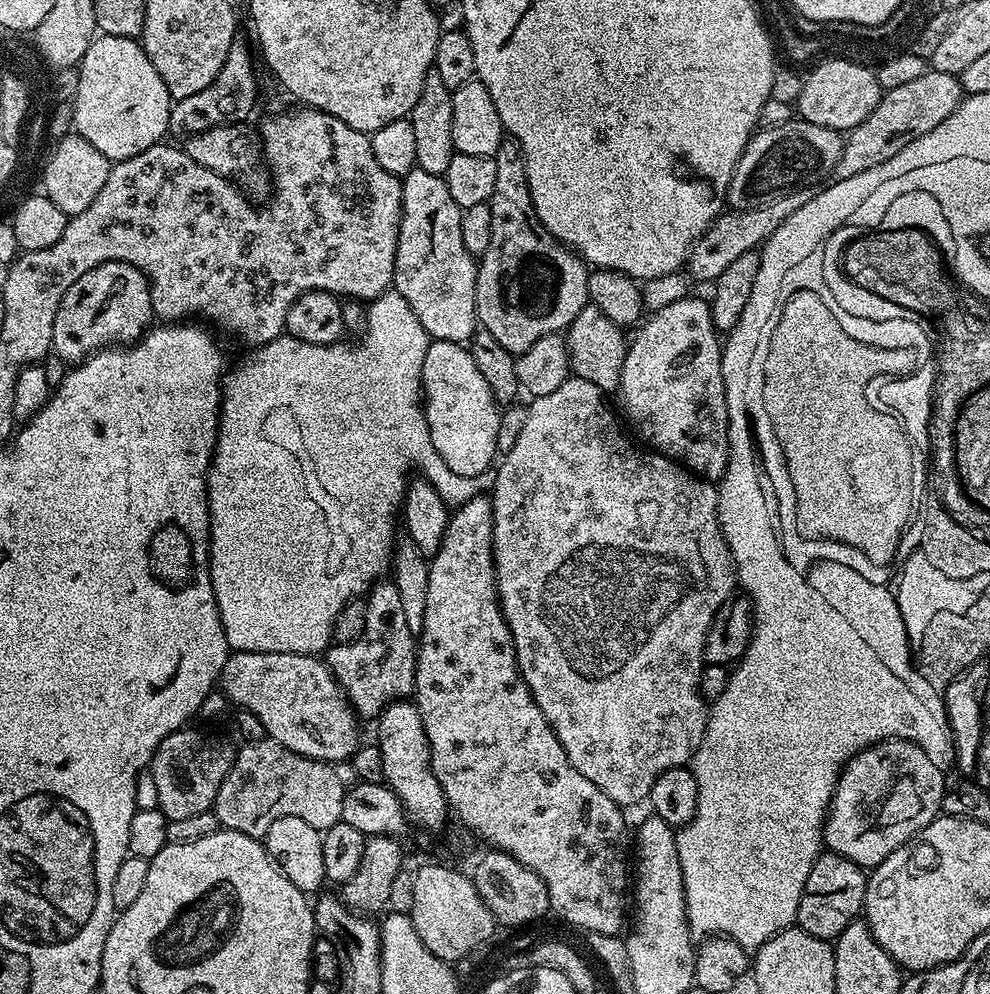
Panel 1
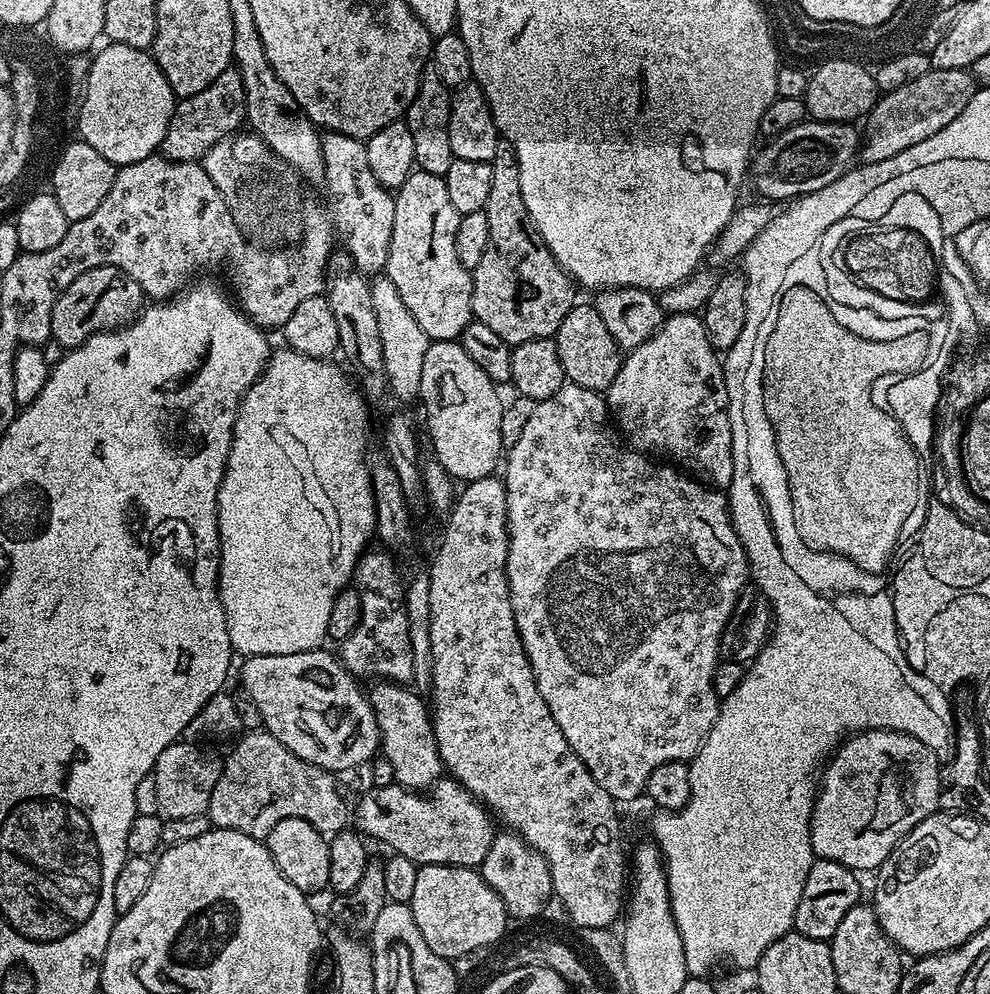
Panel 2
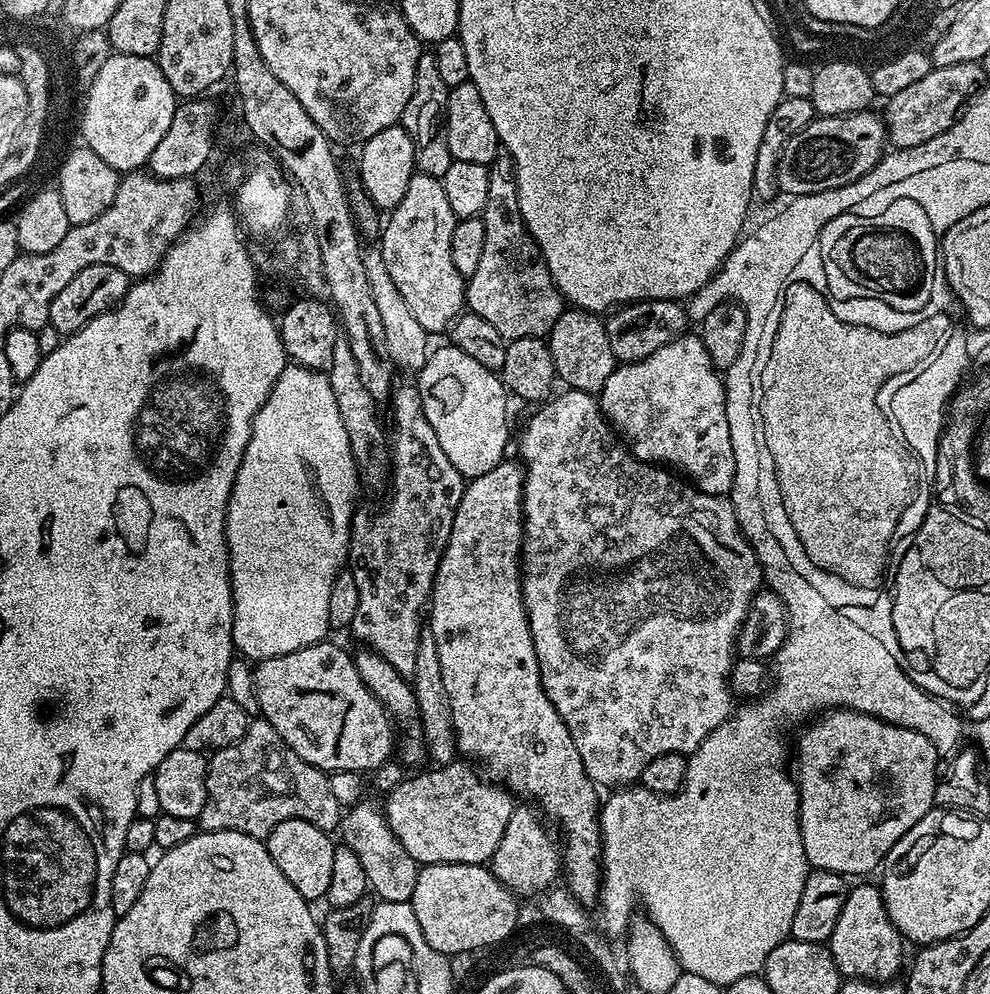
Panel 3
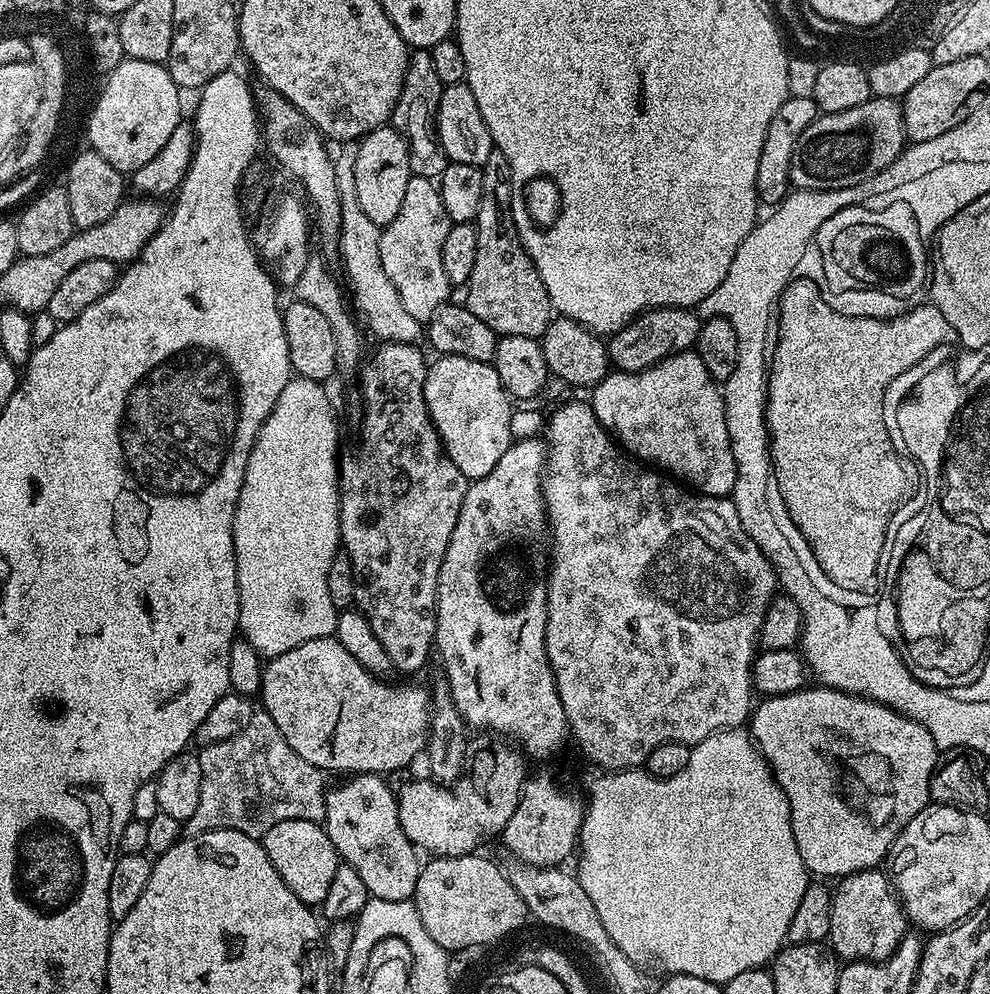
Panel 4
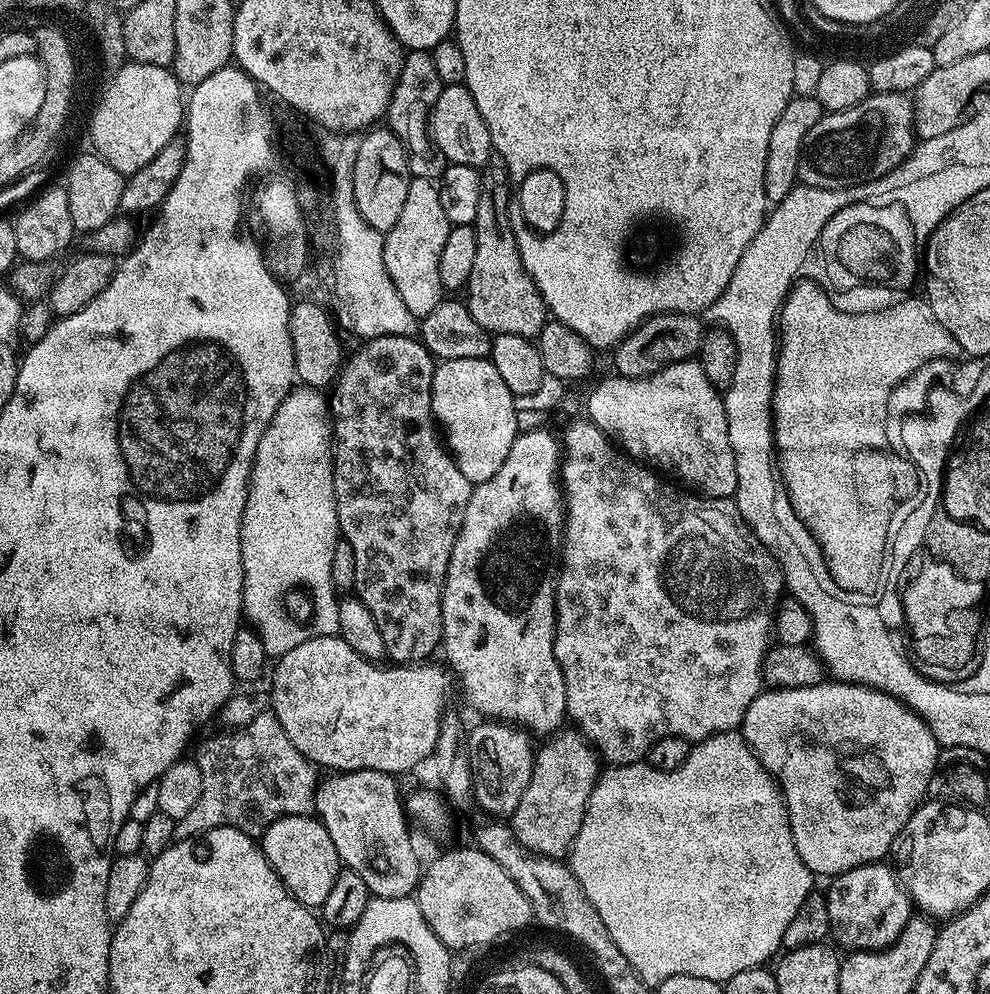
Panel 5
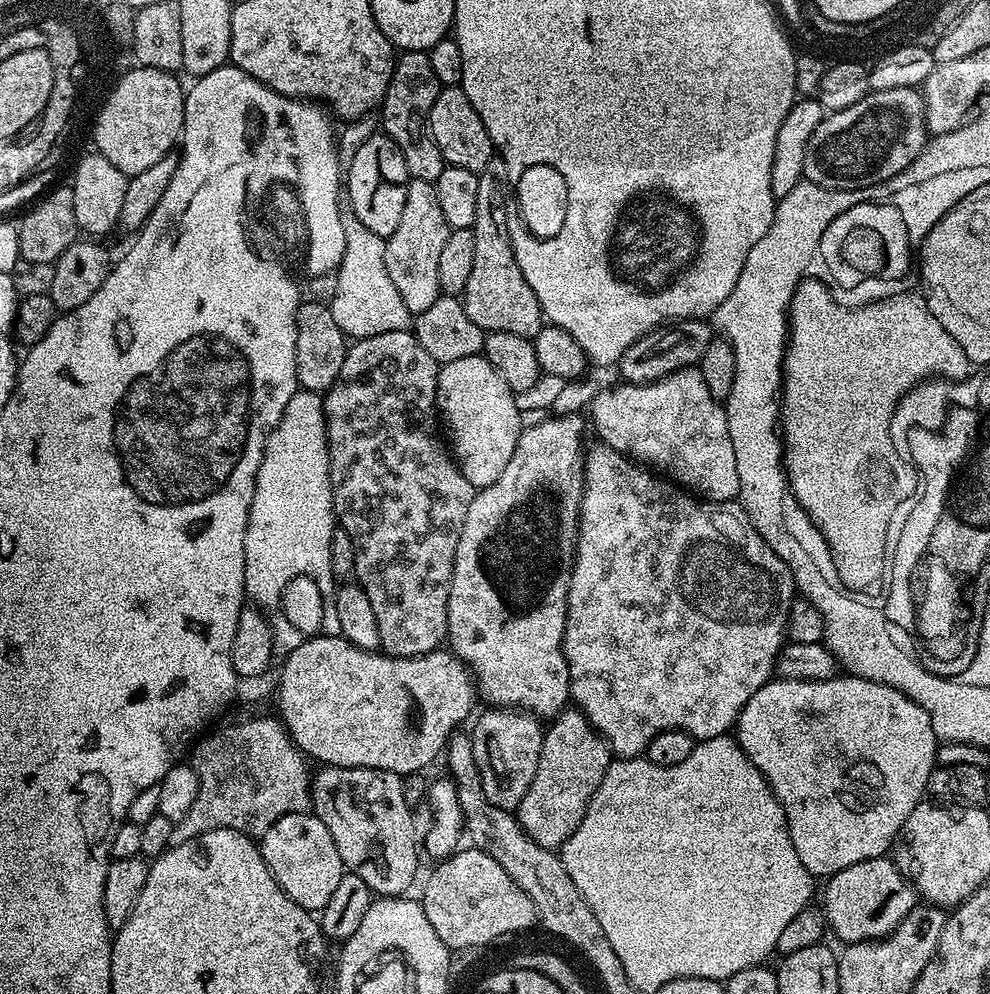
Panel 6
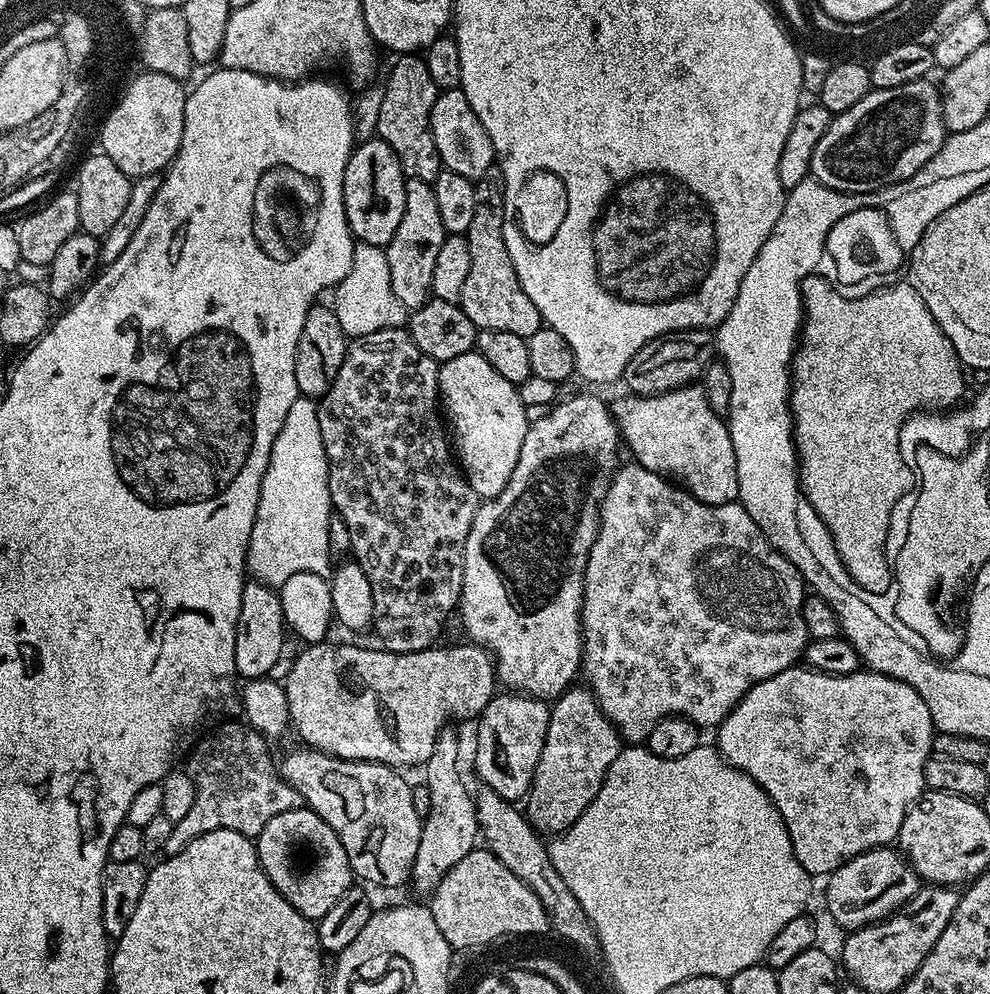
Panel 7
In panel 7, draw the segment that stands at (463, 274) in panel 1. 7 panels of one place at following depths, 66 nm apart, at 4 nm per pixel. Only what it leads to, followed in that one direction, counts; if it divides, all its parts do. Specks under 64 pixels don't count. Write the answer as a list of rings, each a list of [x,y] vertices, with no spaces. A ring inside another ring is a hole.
[[[405,179],[404,185],[406,210],[402,210],[402,222],[398,222],[398,230],[394,230],[394,238],[390,238],[384,253],[390,266],[390,286],[394,286],[394,295],[404,308],[415,310],[432,296],[434,262],[446,233],[432,186],[421,180],[409,179]]]

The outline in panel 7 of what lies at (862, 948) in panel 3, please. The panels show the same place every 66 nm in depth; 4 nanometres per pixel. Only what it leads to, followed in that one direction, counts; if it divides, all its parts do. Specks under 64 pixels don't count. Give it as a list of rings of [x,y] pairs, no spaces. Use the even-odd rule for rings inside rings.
[[[895,847],[872,848],[868,852],[858,854],[850,862],[838,866],[831,876],[827,877],[828,889],[824,892],[824,900],[828,903],[828,912],[844,927],[844,930],[864,928],[867,924],[878,924],[889,916],[901,911],[904,903],[922,887],[922,881],[912,869],[911,864]]]

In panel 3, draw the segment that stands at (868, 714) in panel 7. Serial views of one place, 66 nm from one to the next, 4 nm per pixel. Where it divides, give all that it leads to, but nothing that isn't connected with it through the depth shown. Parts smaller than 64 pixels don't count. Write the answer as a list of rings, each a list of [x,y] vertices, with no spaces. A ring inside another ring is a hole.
[[[828,710],[816,719],[801,734],[796,744],[796,764],[794,760],[794,779],[800,791],[802,846],[806,846],[806,858],[815,871],[837,872],[845,878],[864,878],[867,872],[875,868],[877,871],[890,849],[927,812],[933,811],[938,757],[930,738],[909,728],[888,724],[876,716]]]

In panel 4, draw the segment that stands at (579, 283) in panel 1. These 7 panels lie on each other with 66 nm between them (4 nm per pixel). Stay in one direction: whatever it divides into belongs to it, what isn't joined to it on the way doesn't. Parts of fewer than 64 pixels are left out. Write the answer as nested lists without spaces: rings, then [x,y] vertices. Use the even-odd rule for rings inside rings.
[[[493,150],[490,158],[482,165],[482,206],[478,206],[478,214],[474,221],[478,234],[478,254],[474,257],[474,274],[470,274],[466,285],[468,300],[466,307],[478,314],[486,326],[496,331],[497,337],[525,336],[531,340],[543,337],[548,324],[554,318],[552,299],[546,294],[546,286],[542,286],[542,278],[529,258],[520,235],[516,233],[516,223],[512,217],[512,167],[510,162],[498,150]]]

